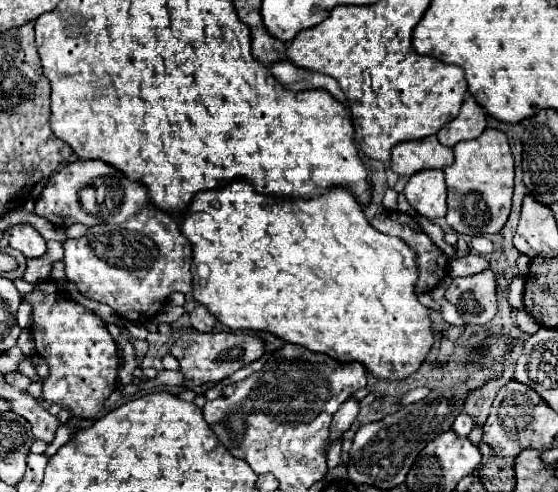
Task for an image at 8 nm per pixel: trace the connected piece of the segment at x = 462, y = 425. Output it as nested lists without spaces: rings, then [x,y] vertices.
[[[459,415],[457,419],[455,419],[455,423],[453,423],[453,431],[459,435],[459,437],[467,437],[469,433],[471,433],[471,429],[473,429],[473,419],[469,417],[469,415]]]

